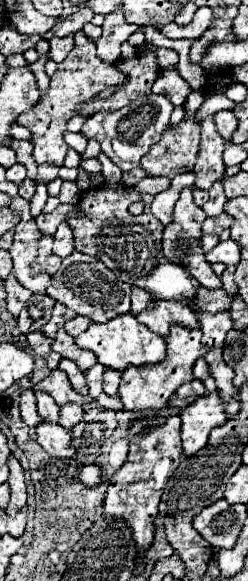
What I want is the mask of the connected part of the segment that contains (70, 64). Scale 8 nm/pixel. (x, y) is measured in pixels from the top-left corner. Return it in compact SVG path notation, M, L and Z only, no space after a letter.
M84 32L76 34L76 46L72 52L60 62L56 74L50 78L48 92L40 96L38 104L32 110L26 110L16 118L16 124L26 126L32 132L32 144L34 144L34 158L38 164L56 164L62 166L64 156L68 152L68 144L64 142L66 122L76 116L76 106L82 102L88 102L102 90L110 86L120 86L126 82L126 76L116 70L114 64L102 62L96 56L96 44L90 42Z

